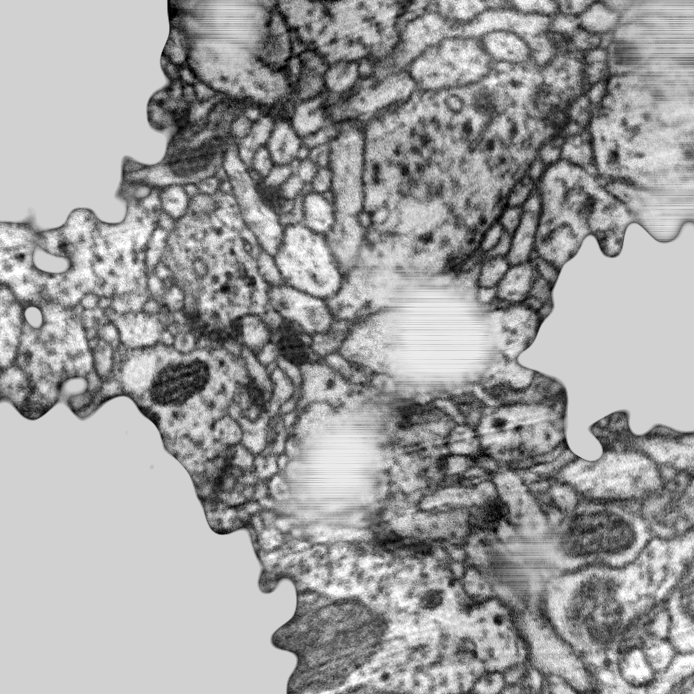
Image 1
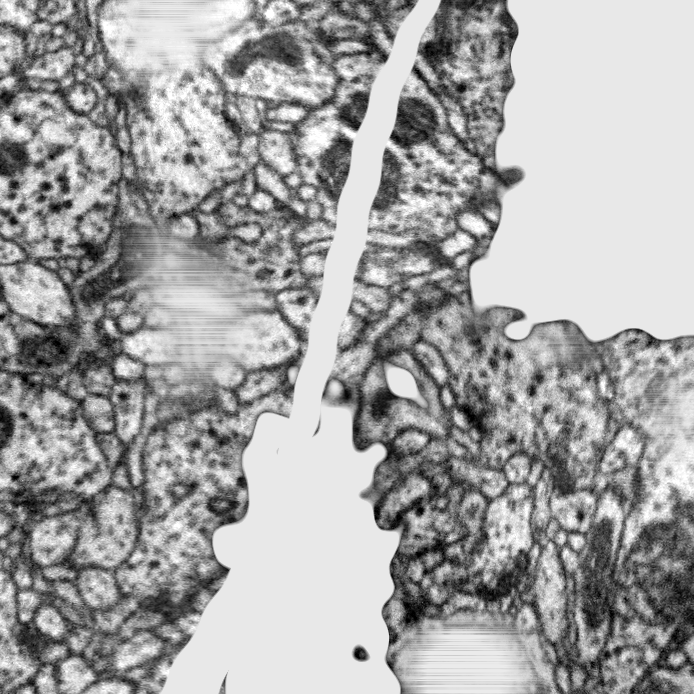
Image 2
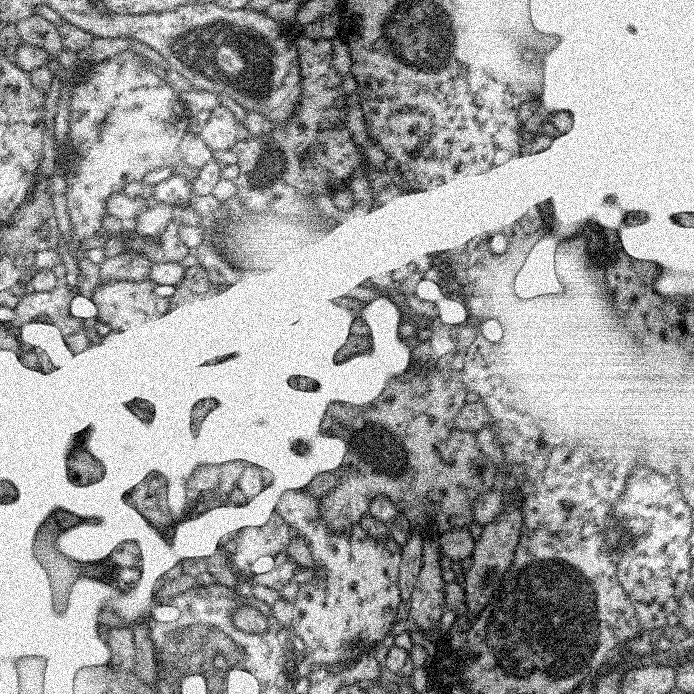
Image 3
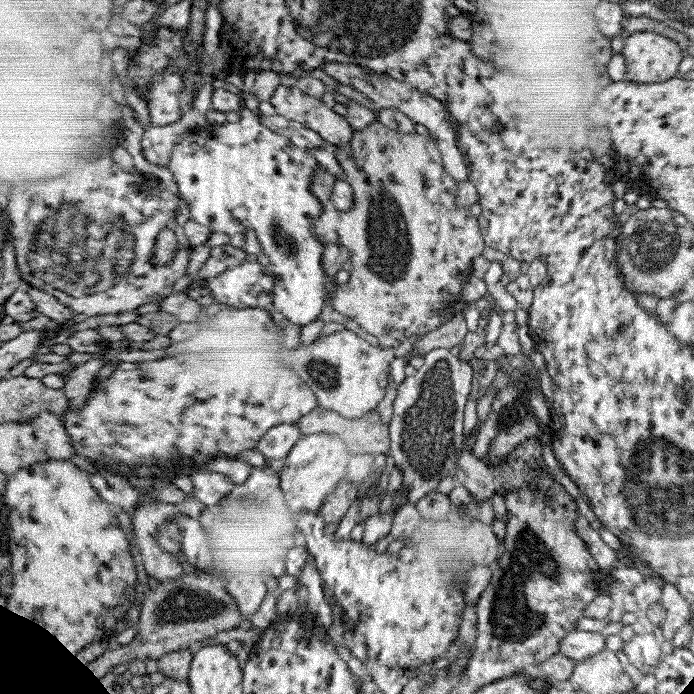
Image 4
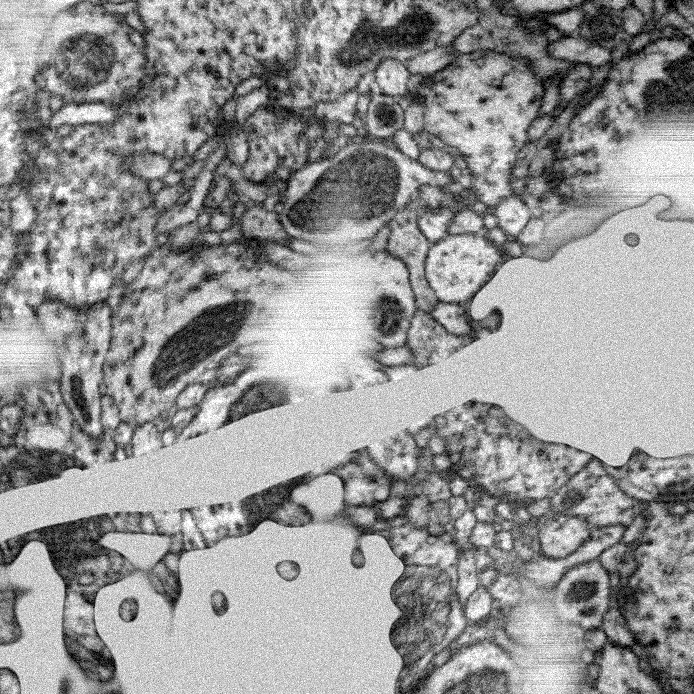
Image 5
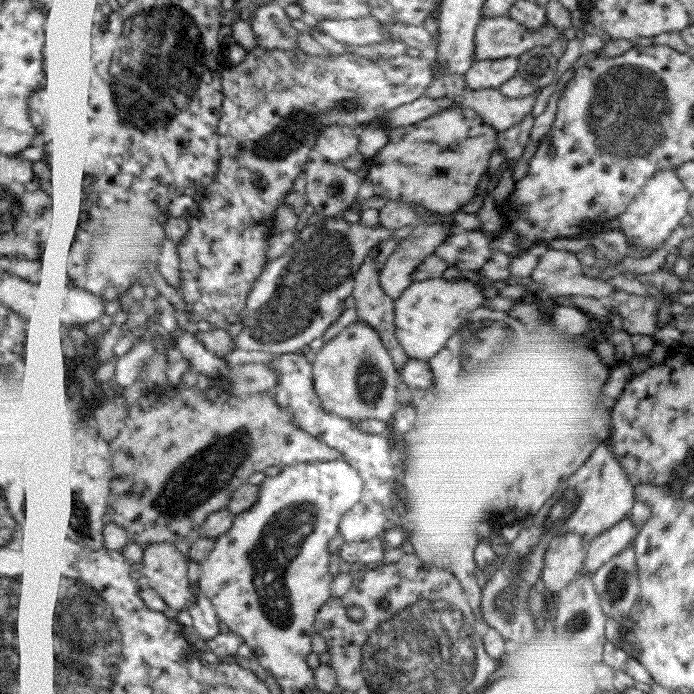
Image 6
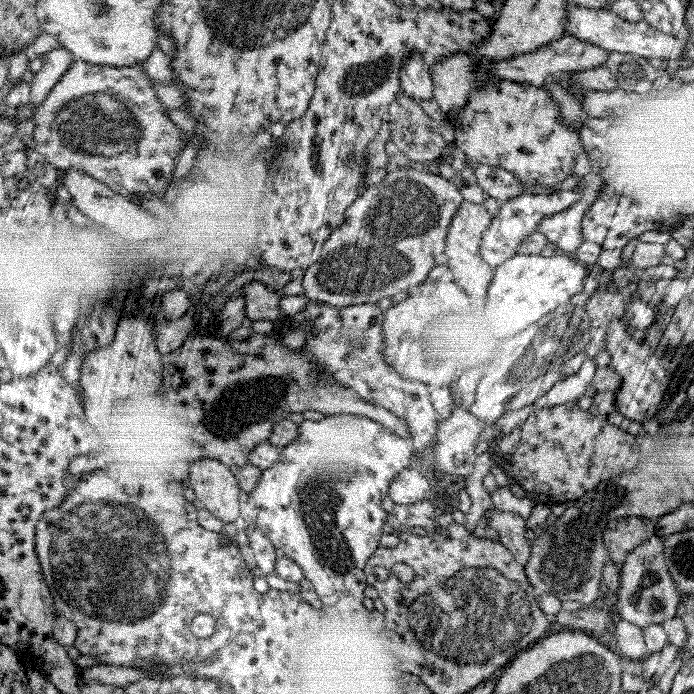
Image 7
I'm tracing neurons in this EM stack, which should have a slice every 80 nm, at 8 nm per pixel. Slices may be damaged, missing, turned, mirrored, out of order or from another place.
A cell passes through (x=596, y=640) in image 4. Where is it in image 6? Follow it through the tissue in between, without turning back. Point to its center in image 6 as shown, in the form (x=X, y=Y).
(x=361, y=32)

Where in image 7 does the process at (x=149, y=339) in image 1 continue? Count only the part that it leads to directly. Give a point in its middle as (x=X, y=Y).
(x=415, y=78)

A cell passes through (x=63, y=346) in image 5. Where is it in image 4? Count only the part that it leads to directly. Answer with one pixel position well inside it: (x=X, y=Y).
(x=420, y=108)

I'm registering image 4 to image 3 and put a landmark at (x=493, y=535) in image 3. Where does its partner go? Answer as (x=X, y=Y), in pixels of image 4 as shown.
(x=387, y=95)

